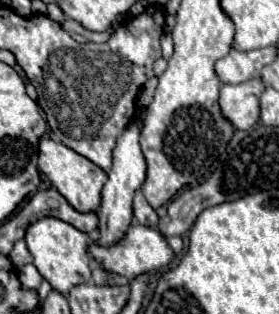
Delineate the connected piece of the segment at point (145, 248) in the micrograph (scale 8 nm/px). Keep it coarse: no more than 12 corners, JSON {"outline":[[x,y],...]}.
{"outline":[[132,223],[112,247],[88,247],[106,271],[134,279],[174,259],[166,237]]}

